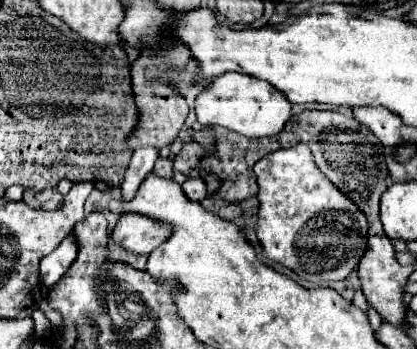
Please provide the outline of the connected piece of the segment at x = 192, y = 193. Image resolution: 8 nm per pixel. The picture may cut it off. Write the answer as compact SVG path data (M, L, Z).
M189 177L189 179L181 185L181 189L183 189L185 197L191 199L191 201L203 201L203 199L207 197L207 185L205 185L205 181L199 179L199 177L195 177L195 179Z

